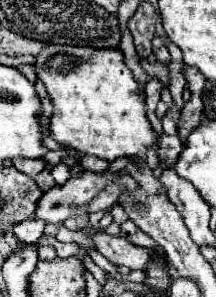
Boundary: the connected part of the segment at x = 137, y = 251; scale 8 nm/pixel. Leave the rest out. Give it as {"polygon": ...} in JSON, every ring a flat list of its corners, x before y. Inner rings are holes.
{"polygon":[[99,230,93,236,93,242,95,242,95,250,103,254,109,262,127,266,129,270,145,270,153,258,153,250,139,248,123,238,113,238,103,230]]}

